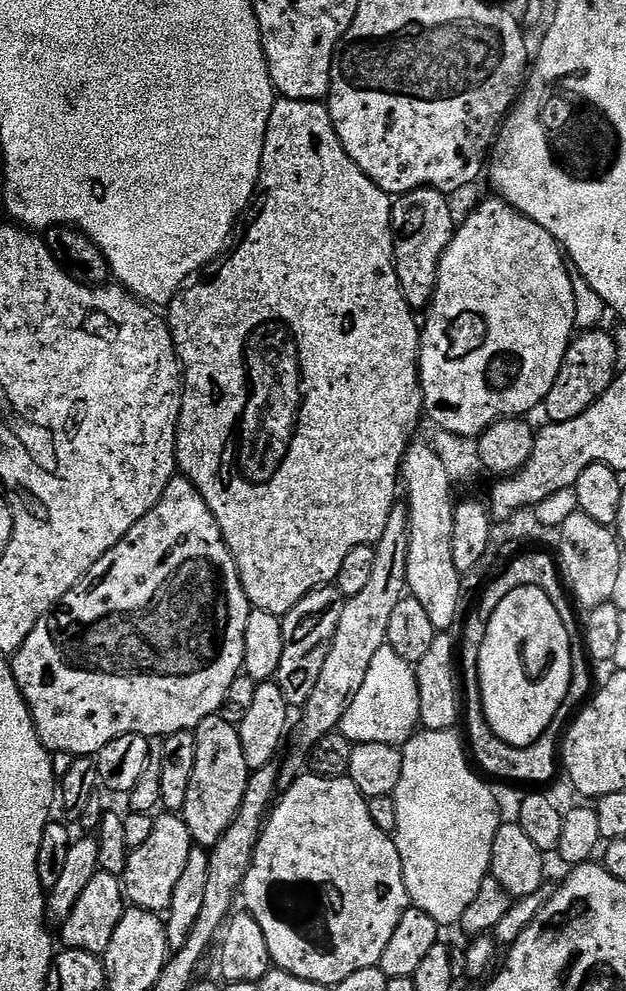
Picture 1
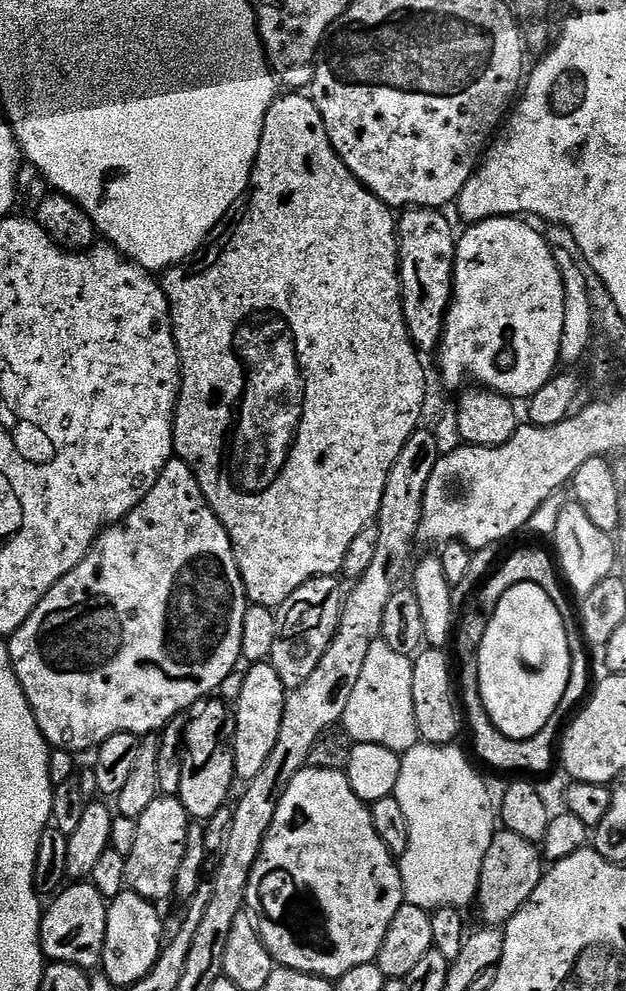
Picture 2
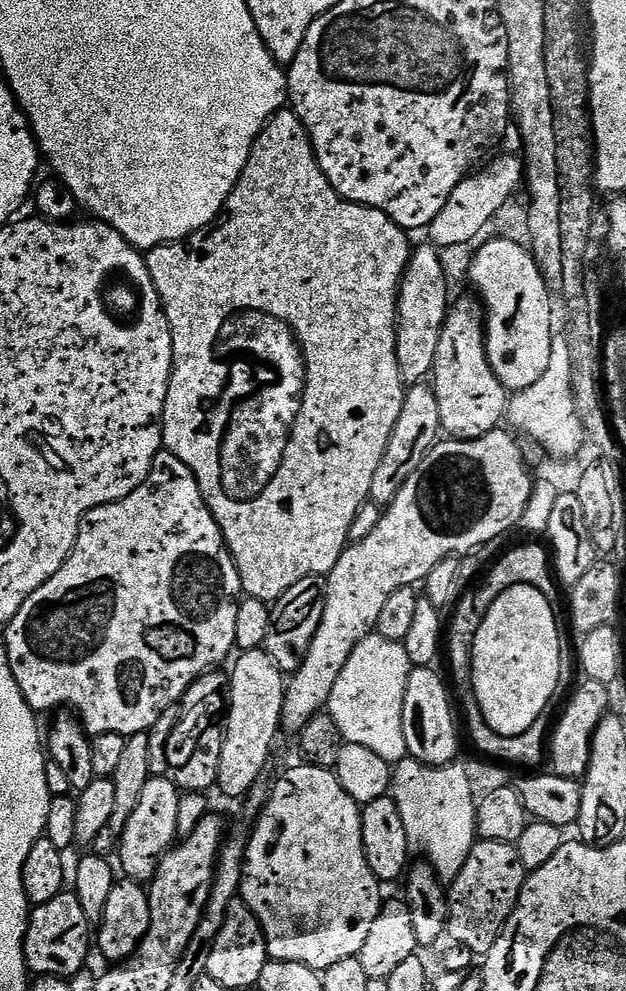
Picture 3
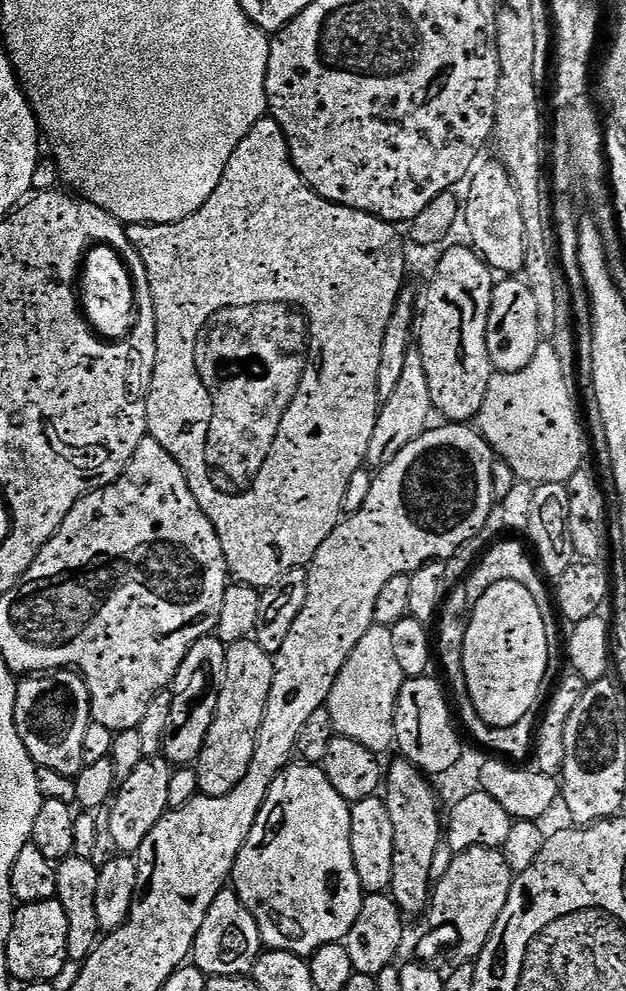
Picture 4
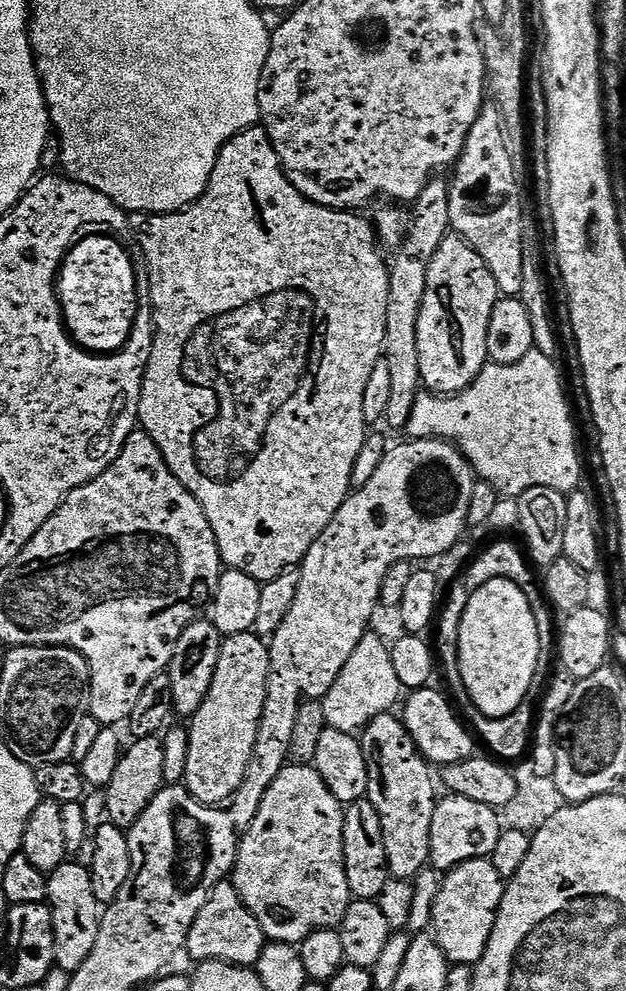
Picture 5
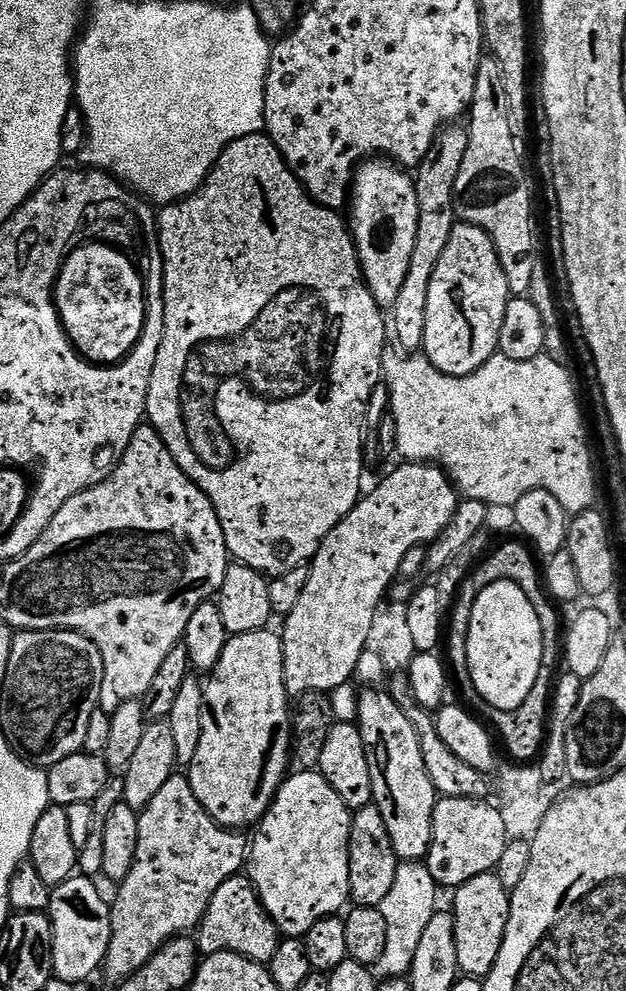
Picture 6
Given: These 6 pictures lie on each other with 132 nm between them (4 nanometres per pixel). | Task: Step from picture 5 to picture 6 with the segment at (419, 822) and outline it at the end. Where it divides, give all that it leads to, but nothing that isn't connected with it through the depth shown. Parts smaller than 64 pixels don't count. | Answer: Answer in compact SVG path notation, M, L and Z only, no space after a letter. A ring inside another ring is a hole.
M368 686L357 693L356 725L362 734L370 768L373 803L382 814L396 857L402 862L418 862L427 857L432 841L433 808L438 793L426 770L416 728L389 691Z

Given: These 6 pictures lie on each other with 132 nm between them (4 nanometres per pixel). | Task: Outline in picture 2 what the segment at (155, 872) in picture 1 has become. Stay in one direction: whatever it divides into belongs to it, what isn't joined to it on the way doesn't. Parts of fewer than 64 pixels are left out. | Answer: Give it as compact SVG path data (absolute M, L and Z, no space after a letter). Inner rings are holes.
M157 795L150 806L134 820L136 833L132 836L132 849L126 852L124 862L124 878L131 891L153 902L161 902L173 894L179 863L186 850L189 825L188 811L175 795Z

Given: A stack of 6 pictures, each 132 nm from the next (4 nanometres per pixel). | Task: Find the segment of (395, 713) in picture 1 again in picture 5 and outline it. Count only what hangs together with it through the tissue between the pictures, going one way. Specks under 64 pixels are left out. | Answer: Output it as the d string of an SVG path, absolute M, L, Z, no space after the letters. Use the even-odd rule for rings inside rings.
M367 632L340 671L334 686L322 698L323 713L329 727L356 734L374 717L389 713L400 695L402 689L394 669L391 647L375 632Z

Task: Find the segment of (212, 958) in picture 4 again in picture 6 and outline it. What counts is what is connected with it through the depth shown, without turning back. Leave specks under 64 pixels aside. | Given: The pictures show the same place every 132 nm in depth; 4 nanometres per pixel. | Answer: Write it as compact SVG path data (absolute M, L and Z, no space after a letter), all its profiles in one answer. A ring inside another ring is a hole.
M243 875L231 876L218 886L218 890L210 898L208 909L198 925L198 948L201 953L236 952L247 960L268 962L278 945L276 921L271 920L263 906L260 896L252 887L251 880Z

